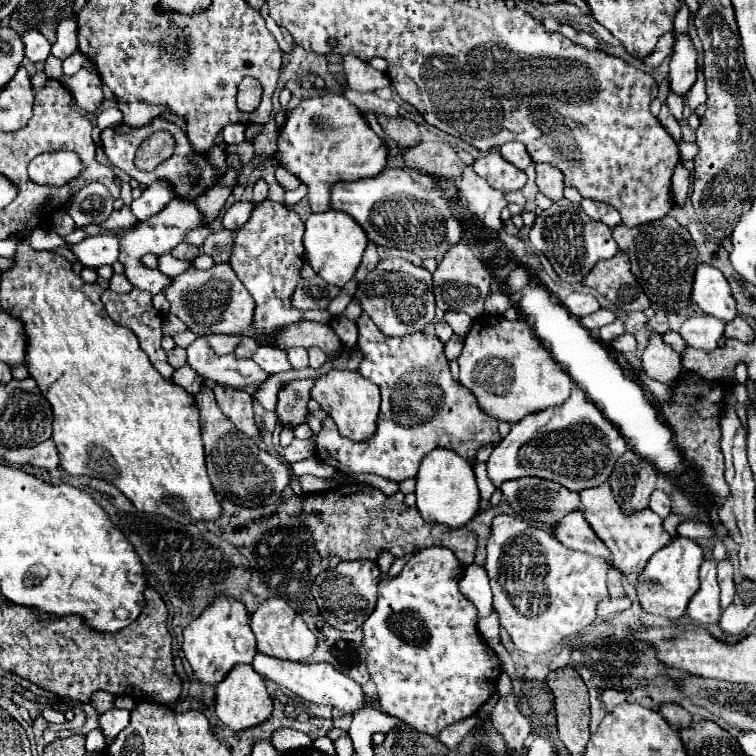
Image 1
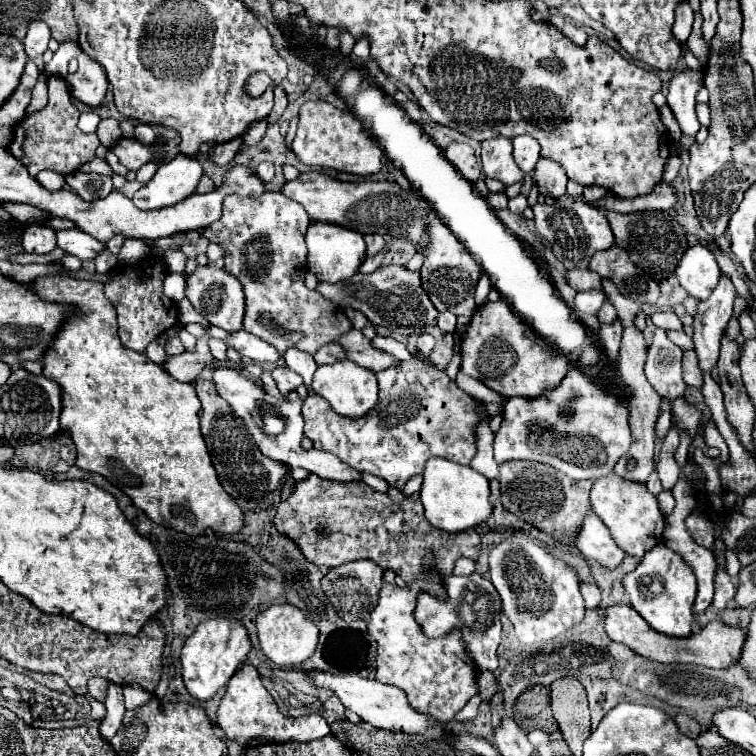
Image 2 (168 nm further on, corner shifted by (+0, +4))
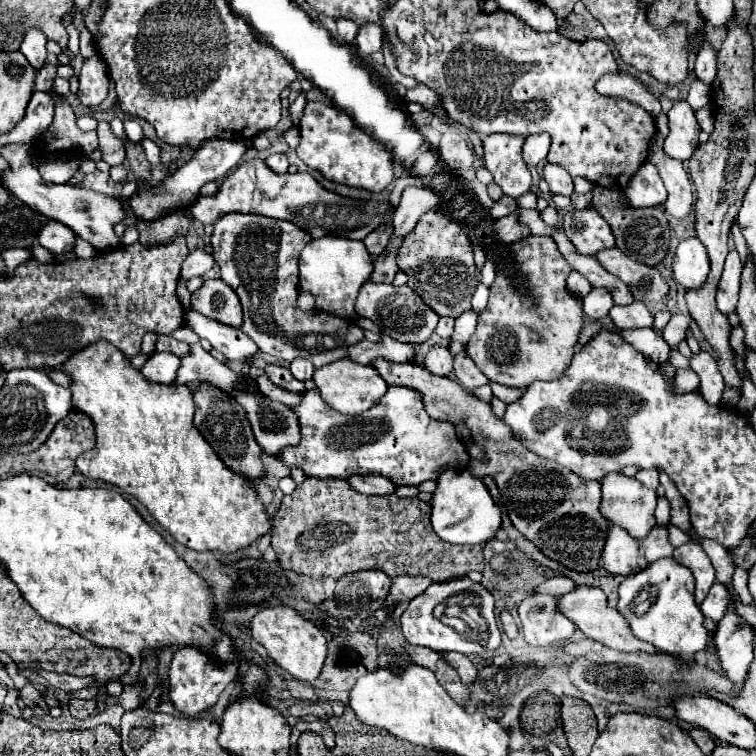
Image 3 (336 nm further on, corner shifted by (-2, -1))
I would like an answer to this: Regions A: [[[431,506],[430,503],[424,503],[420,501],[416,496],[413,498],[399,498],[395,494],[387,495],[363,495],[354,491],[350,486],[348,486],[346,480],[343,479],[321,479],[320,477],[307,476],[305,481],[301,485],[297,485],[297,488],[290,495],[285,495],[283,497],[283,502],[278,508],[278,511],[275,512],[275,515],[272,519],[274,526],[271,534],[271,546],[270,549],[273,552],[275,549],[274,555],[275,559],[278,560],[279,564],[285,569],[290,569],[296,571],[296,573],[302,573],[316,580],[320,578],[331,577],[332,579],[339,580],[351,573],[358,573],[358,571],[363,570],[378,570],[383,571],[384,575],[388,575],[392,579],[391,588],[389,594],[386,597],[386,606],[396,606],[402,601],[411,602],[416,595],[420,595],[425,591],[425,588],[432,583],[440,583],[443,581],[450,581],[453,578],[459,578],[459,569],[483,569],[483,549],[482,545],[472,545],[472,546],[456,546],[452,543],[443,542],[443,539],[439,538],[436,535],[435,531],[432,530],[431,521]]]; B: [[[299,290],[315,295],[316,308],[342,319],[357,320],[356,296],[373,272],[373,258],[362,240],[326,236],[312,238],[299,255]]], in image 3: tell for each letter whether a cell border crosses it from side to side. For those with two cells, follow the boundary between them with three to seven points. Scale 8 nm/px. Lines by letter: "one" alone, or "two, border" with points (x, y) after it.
A: two, border (392, 580), (400, 574), (407, 574), (409, 576), (426, 576), (431, 581)
B: one

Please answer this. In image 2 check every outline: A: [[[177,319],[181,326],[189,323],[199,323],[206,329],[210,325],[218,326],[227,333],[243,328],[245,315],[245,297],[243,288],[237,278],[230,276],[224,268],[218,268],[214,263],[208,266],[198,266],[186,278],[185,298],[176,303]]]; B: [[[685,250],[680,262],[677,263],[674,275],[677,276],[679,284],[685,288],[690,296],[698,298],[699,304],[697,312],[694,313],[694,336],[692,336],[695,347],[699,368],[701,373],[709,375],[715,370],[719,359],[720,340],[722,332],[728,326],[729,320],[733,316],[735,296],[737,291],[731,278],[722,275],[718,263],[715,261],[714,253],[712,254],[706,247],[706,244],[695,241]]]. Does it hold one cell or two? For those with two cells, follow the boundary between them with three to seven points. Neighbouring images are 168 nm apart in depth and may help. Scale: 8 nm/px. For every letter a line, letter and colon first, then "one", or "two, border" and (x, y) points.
A: two, border (185, 297), (197, 310), (210, 324)
B: two, border (722, 275), (708, 297), (699, 301)

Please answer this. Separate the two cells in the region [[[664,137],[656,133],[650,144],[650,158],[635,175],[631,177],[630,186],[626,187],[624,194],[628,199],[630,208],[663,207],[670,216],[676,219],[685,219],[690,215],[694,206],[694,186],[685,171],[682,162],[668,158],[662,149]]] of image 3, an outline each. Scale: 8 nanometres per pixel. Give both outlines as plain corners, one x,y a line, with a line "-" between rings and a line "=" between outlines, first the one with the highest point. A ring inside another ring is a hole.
656,133
654,140
650,144
651,162
657,166
661,175
661,180
667,190
667,200
663,205
664,212
676,219
685,219
690,215
694,206
694,186
685,171
682,162
668,158
662,149
664,137
=
651,162
635,172
623,193
630,208
663,207
668,194
657,166

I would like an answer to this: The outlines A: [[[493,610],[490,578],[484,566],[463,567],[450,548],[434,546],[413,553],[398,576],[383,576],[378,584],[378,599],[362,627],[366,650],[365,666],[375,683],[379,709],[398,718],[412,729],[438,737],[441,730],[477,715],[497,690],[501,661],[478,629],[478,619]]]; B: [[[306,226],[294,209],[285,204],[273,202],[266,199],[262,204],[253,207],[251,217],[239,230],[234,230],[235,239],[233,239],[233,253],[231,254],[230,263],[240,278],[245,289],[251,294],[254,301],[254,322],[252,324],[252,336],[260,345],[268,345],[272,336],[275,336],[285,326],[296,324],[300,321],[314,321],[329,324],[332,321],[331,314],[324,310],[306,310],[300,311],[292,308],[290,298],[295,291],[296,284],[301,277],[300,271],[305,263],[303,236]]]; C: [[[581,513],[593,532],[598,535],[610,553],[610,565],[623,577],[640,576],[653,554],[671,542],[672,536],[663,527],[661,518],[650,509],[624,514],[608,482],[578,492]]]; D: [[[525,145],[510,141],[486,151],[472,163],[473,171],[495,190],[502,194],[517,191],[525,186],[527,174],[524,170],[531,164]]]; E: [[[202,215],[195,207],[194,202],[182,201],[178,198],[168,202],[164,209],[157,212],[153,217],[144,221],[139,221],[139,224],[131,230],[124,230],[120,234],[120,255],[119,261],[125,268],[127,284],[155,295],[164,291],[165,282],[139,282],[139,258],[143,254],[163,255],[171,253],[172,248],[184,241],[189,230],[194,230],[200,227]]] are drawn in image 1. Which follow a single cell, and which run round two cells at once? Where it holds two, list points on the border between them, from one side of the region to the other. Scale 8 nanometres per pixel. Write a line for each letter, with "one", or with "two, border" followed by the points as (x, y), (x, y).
A: two, border (465, 567), (458, 580), (458, 589), (474, 605), (478, 618)
B: one
C: one
D: two, border (498, 149), (504, 159), (523, 171)
E: one

